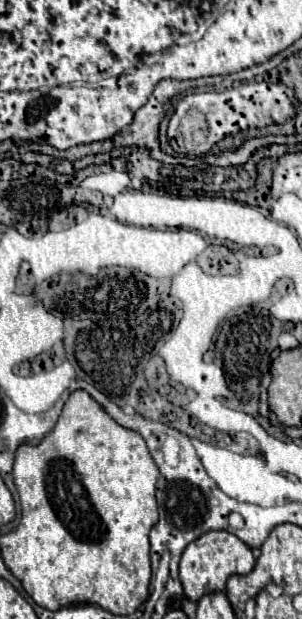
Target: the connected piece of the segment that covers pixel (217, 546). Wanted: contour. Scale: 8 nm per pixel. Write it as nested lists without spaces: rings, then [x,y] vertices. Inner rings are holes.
[[[208,531],[184,549],[180,559],[180,581],[184,585],[184,593],[192,601],[198,601],[206,593],[222,591],[230,575],[250,573],[254,569],[254,563],[256,563],[256,557],[242,539],[238,539],[228,531]]]

